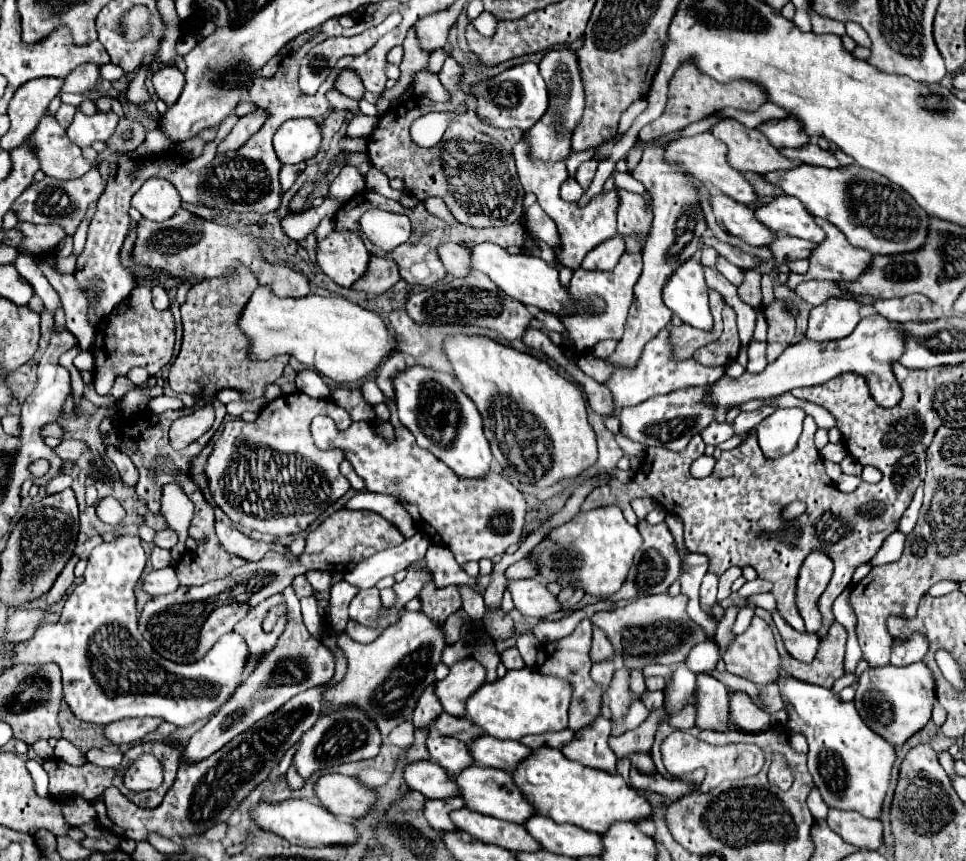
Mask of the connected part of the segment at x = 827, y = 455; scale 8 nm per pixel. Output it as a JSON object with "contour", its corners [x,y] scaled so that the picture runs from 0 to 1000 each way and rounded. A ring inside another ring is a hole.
{"contour":[[[858,515],[856,519],[850,521],[850,531],[852,533],[858,533],[862,538],[871,538],[875,528],[877,528],[877,524],[875,524],[875,519],[871,515],[866,515],[866,517],[864,515]]]}

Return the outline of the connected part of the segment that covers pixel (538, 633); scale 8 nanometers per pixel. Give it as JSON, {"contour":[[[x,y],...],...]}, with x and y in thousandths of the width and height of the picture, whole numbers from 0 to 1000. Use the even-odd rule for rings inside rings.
{"contour":[[[630,698],[630,700],[610,703],[610,705],[606,705],[606,707],[597,710],[597,712],[593,712],[593,714],[581,719],[581,721],[575,721],[575,724],[558,721],[558,724],[552,728],[552,738],[554,738],[560,747],[568,747],[568,744],[575,744],[575,742],[587,740],[587,738],[595,731],[595,726],[599,724],[599,719],[604,719],[604,717],[612,717],[612,714],[618,712],[618,710],[626,710],[626,707],[633,705],[633,703],[635,703],[633,698]]]}

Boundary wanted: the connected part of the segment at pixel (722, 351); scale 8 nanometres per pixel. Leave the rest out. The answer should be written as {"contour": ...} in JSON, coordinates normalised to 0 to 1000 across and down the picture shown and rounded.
{"contour":[[[748,357],[748,387],[742,396],[726,403],[719,408],[719,419],[728,424],[753,424],[761,419],[763,408],[767,403],[763,375],[761,375],[761,361],[757,357]]]}

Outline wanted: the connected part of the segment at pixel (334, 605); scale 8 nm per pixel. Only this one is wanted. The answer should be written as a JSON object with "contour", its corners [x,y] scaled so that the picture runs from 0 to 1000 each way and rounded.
{"contour":[[[351,675],[343,682],[343,696],[341,696],[341,717],[343,717],[343,728],[347,731],[347,738],[357,735],[357,726],[361,721],[359,714],[359,703],[361,698],[372,689],[370,682],[361,679],[359,675]]]}

